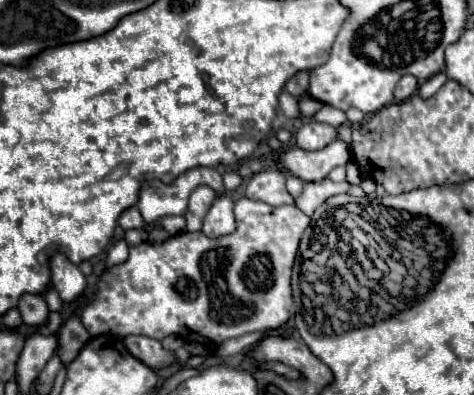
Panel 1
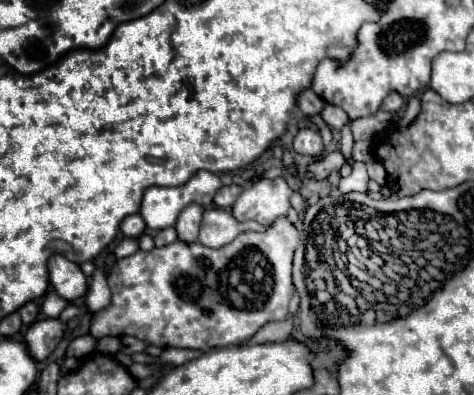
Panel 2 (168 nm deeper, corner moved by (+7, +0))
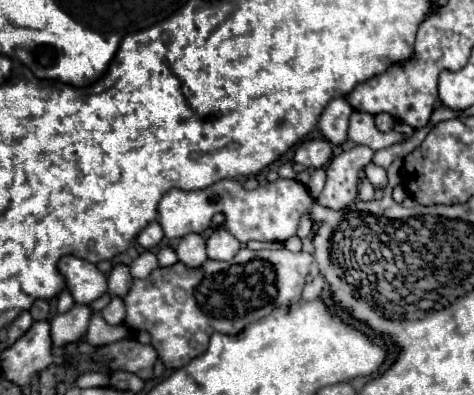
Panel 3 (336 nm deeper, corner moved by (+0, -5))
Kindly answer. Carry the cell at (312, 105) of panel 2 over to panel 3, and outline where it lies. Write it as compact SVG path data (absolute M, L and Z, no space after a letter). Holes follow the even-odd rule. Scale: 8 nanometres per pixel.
M334 98L322 112L318 128L332 144L342 146L348 142L348 120L352 112L354 108L344 98Z

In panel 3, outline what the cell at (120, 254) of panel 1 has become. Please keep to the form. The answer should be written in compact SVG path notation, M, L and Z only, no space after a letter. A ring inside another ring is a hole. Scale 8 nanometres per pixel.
M112 298L112 302L102 310L102 318L112 326L122 324L124 322L124 302L120 298Z

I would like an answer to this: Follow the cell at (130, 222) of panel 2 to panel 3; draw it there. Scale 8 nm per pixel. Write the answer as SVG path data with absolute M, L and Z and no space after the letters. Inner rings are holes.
M154 220L154 222L150 222L140 234L138 234L138 244L142 246L142 248L146 248L146 250L150 250L150 248L154 248L154 246L158 246L160 242L162 242L162 238L164 238L164 232L162 232L162 228L160 228L160 224Z

